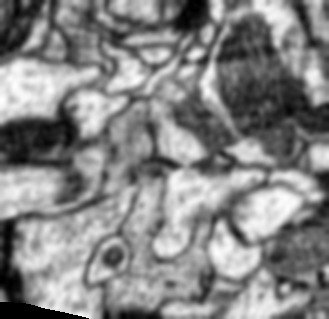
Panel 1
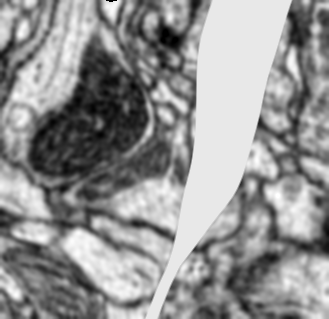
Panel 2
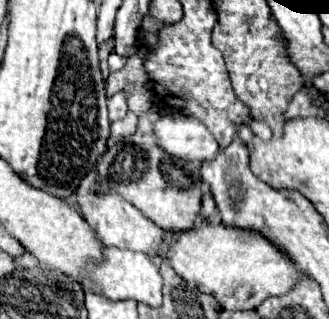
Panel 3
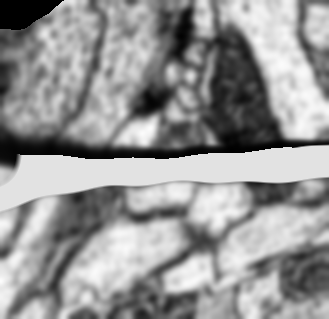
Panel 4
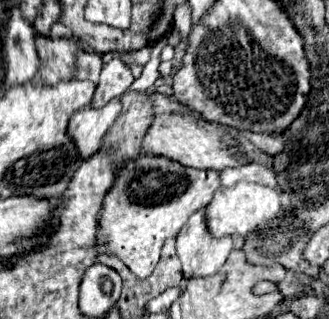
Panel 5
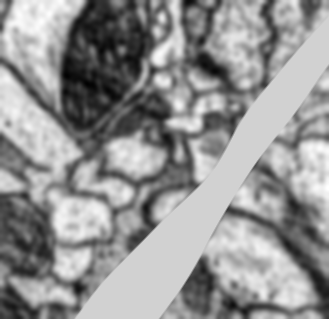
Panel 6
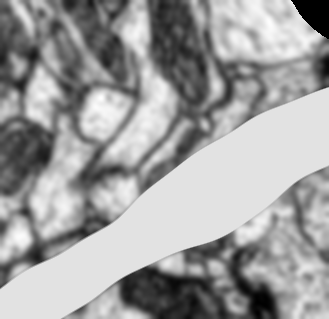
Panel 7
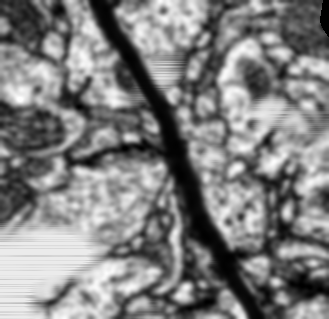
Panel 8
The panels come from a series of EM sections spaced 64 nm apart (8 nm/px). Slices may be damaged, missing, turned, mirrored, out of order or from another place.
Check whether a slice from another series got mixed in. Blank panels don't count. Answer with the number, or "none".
8

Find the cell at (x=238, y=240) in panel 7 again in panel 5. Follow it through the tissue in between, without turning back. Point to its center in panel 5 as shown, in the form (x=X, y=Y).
(x=116, y=79)

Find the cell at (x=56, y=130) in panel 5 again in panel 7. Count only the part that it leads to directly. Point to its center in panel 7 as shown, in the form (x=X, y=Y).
(x=280, y=24)

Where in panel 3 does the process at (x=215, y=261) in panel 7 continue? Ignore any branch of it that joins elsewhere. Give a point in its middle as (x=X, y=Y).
(x=116, y=106)

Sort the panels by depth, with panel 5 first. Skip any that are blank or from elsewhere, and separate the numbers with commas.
5, 1, 2, 6, 3, 4, 7

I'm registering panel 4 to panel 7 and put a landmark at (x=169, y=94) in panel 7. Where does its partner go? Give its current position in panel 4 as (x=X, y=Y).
(x=122, y=237)

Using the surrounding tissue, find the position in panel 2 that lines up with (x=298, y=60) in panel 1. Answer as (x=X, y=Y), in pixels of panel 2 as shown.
(x=51, y=87)

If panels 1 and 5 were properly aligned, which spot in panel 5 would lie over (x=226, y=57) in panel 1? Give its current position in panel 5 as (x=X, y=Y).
(x=199, y=53)

